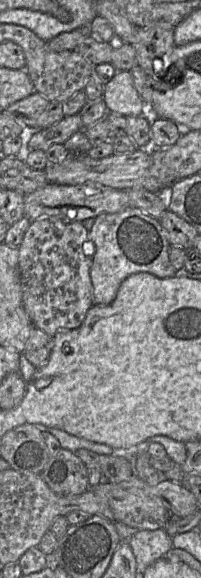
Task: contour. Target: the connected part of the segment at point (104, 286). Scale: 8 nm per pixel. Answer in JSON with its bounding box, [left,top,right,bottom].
[89,206,176,305]

